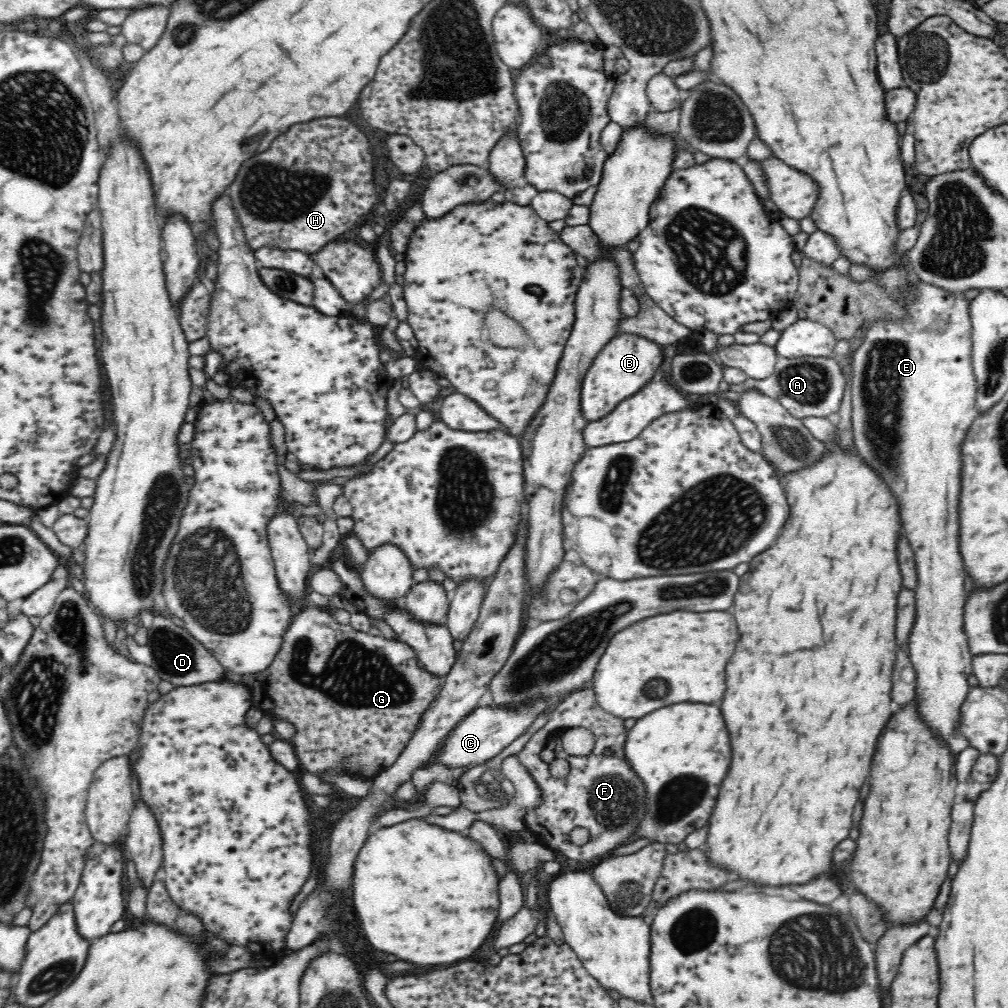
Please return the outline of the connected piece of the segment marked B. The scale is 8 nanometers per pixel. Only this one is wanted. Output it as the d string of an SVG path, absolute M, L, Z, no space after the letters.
M631 332L618 334L602 348L584 375L581 407L588 421L600 420L612 412L623 400L636 395L653 380L662 364L662 347L643 336Z

